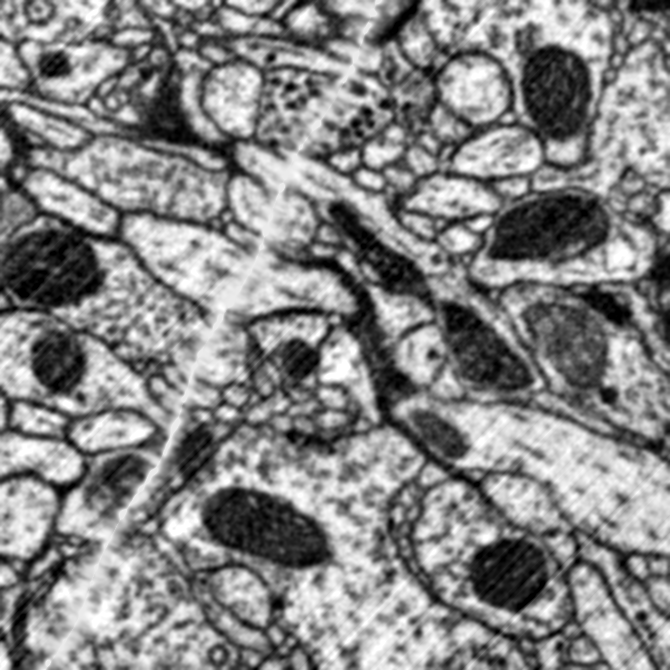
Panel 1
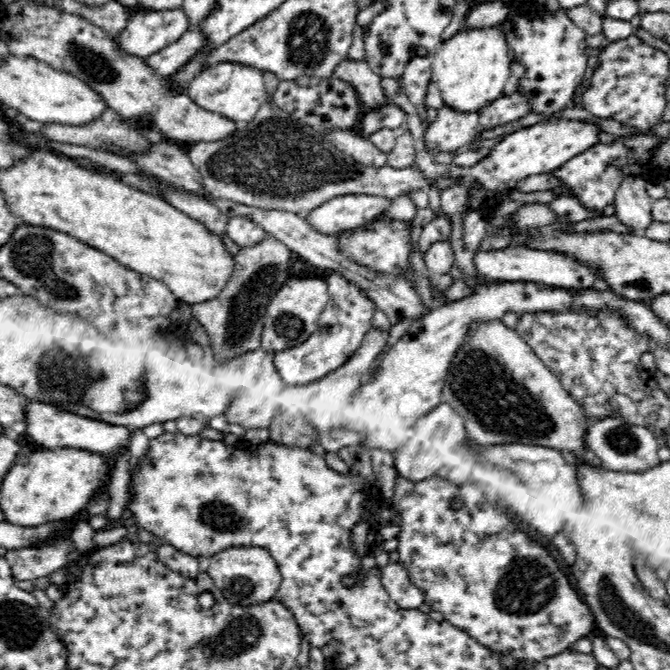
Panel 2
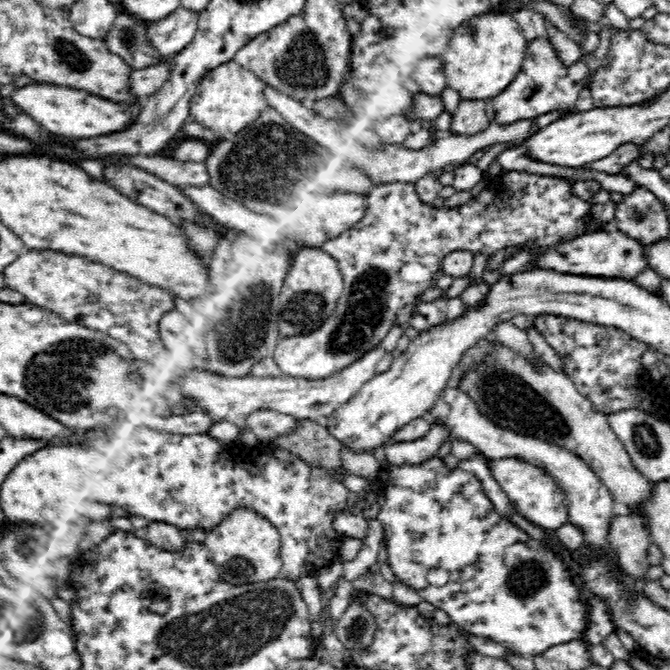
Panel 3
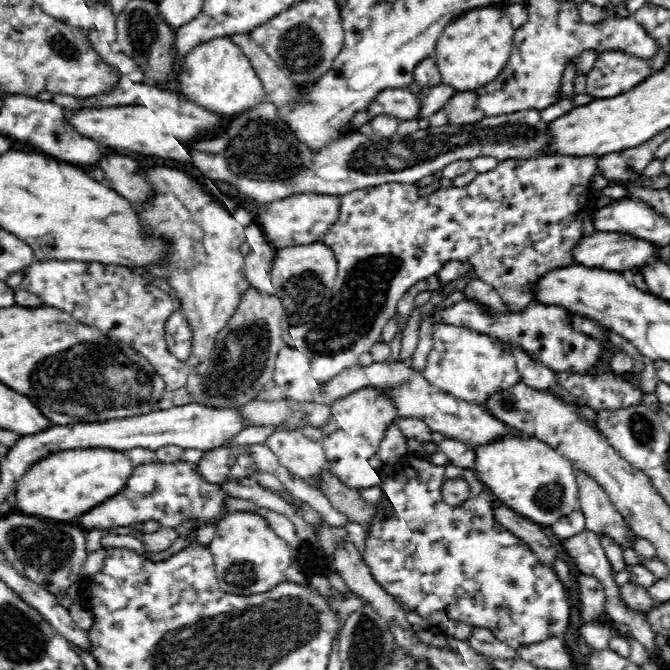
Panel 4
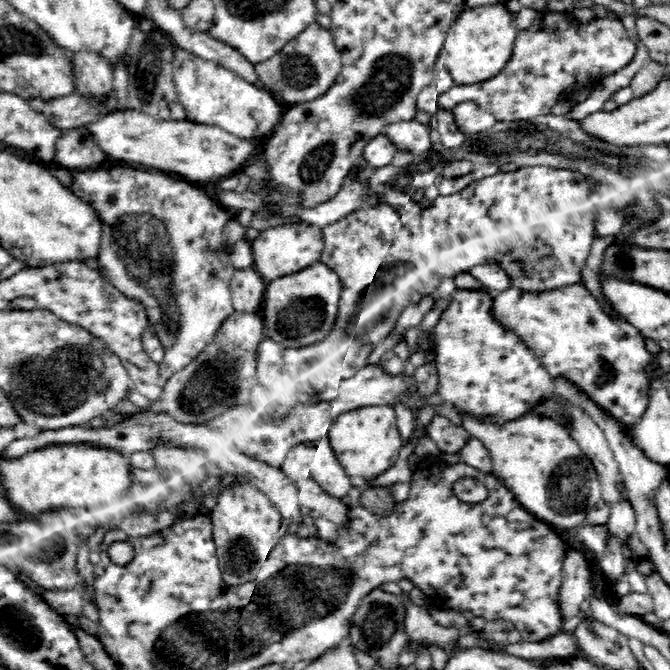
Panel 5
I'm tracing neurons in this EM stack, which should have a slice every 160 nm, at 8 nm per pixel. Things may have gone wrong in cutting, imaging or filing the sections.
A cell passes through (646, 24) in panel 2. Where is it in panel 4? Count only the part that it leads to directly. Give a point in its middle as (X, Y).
(554, 38)

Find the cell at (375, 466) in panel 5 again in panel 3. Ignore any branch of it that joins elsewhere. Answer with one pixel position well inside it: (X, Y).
(396, 398)

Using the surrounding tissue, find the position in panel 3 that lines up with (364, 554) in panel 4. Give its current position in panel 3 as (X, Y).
(362, 536)

